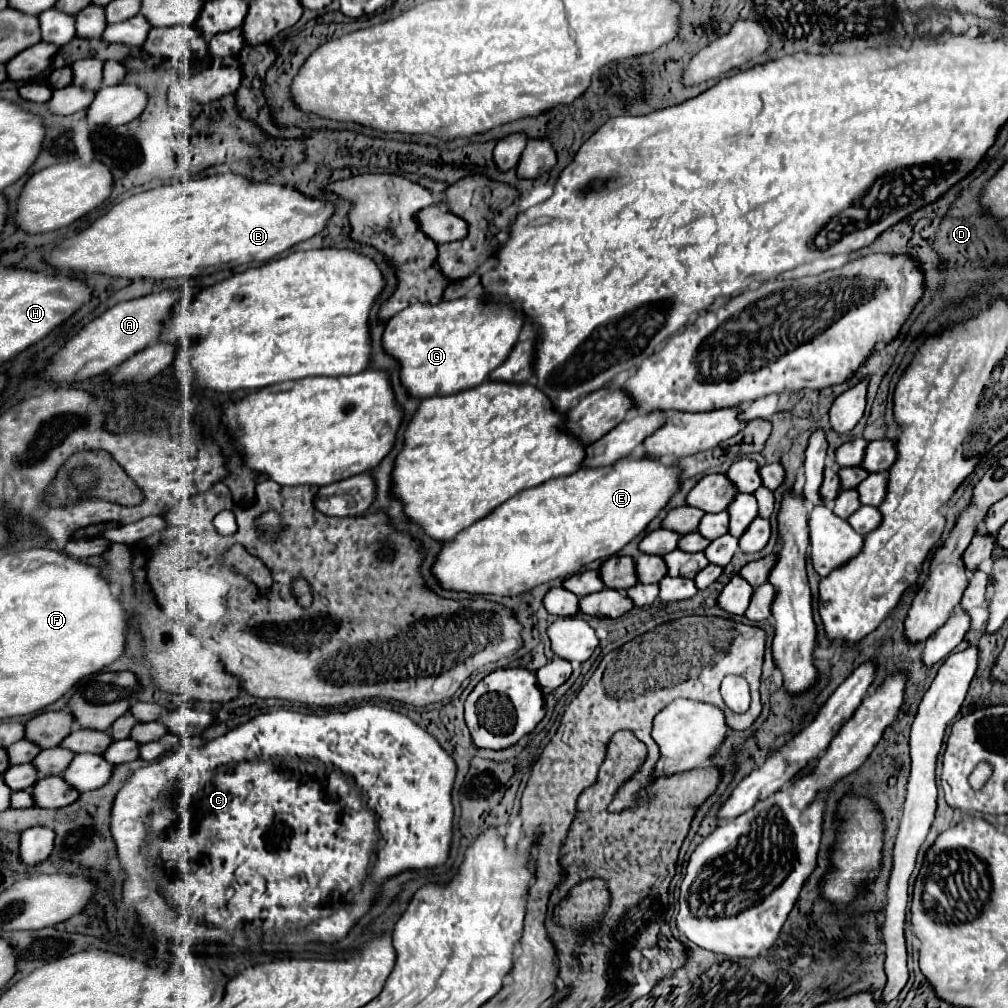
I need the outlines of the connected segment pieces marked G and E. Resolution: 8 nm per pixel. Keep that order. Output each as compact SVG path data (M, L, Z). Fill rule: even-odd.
M459 299L437 305L411 305L387 321L381 345L389 357L397 359L401 367L399 379L407 393L417 399L427 399L435 395L455 395L463 389L481 385L489 377L489 373L507 359L509 349L517 343L521 327L523 319L517 315L517 309L509 303L485 299Z
M625 457L621 461L617 461L615 465L609 465L609 467L599 467L599 469L579 469L575 471L571 477L561 477L559 481L547 481L547 485L539 485L539 489L525 489L523 493L517 493L515 497L511 497L511 501L505 501L503 505L499 505L499 509L491 511L487 517L483 517L481 521L475 521L473 525L469 525L467 529L463 529L463 533L459 533L455 539L443 543L433 567L431 567L431 573L435 575L437 583L443 587L443 589L449 589L449 591L457 591L457 593L469 593L469 595L501 595L501 597L517 597L521 593L527 593L531 591L533 587L537 585L543 585L543 583L549 583L557 577L571 577L571 575L577 575L581 573L581 569L589 563L593 563L595 559L607 559L615 553L619 553L633 537L637 537L649 523L651 519L655 519L659 515L659 511L667 505L669 497L677 491L677 485L679 485L679 471L675 467L669 467L669 465L663 465L655 459L647 459L647 457Z

